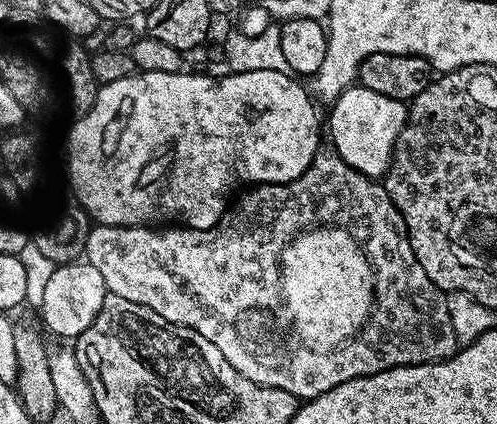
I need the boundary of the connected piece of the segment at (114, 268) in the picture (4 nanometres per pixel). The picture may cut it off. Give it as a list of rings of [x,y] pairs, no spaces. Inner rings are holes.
[[[322,147],[319,148],[317,155],[314,157],[314,162],[308,167],[308,171],[304,171],[304,175],[300,175],[300,179],[289,181],[283,185],[255,185],[247,188],[241,196],[242,195],[243,197],[240,198],[239,201],[237,198],[237,200],[227,208],[225,215],[223,215],[211,229],[143,227],[141,225],[98,225],[97,227],[91,228],[90,234],[86,236],[86,248],[84,250],[85,260],[89,262],[92,267],[96,267],[96,269],[100,271],[101,278],[104,279],[104,283],[109,292],[120,295],[120,299],[132,299],[132,303],[140,303],[144,307],[156,311],[156,315],[164,315],[164,319],[168,319],[168,323],[183,325],[192,331],[196,331],[200,335],[204,335],[204,339],[208,339],[208,343],[216,343],[216,347],[220,347],[220,355],[224,355],[224,359],[228,359],[228,363],[232,363],[232,367],[236,367],[236,371],[240,371],[240,375],[244,375],[244,379],[252,379],[252,383],[260,383],[261,385],[288,391],[293,397],[299,399],[319,397],[320,395],[324,395],[324,391],[332,391],[332,387],[340,387],[340,383],[348,383],[348,379],[376,375],[380,371],[391,369],[392,367],[400,367],[401,365],[427,365],[433,361],[447,361],[449,357],[454,356],[454,354],[458,352],[460,346],[456,339],[456,331],[452,331],[452,315],[448,315],[447,294],[443,292],[443,290],[438,289],[436,283],[432,283],[432,279],[428,279],[428,275],[424,275],[424,267],[420,267],[420,261],[416,259],[415,251],[412,249],[411,239],[408,238],[406,234],[404,219],[400,215],[399,209],[392,203],[391,197],[381,182],[378,182],[375,178],[366,177],[362,173],[356,172],[332,147]],[[331,223],[345,229],[365,251],[366,257],[374,269],[374,295],[376,304],[371,312],[369,321],[362,326],[361,333],[349,343],[329,351],[303,351],[301,348],[298,348],[299,350],[293,349],[293,347],[290,346],[289,339],[282,334],[282,325],[278,322],[278,309],[280,313],[284,305],[282,296],[282,274],[279,272],[282,253],[285,251],[287,245],[307,227],[326,227]]]

